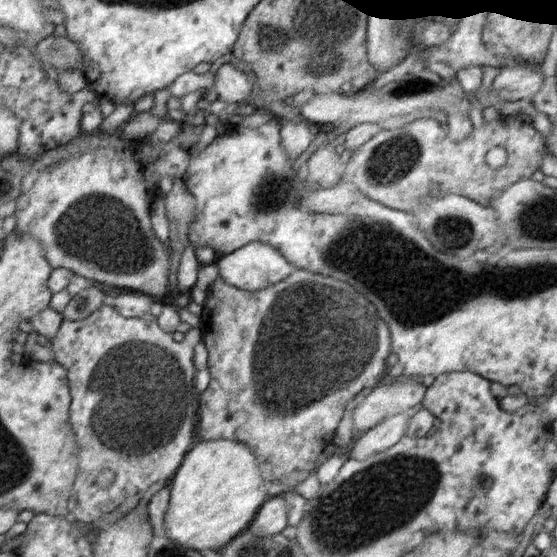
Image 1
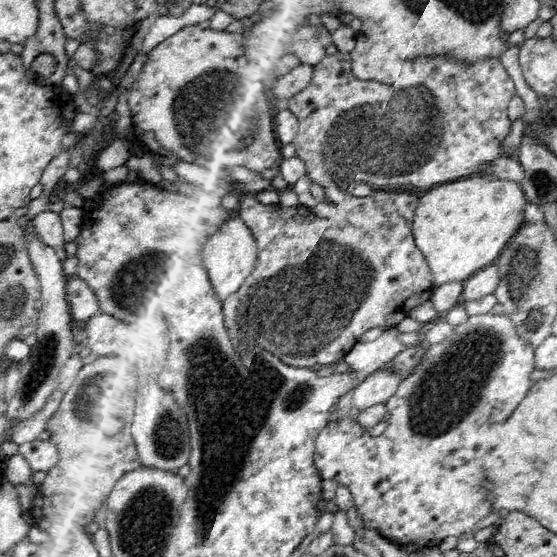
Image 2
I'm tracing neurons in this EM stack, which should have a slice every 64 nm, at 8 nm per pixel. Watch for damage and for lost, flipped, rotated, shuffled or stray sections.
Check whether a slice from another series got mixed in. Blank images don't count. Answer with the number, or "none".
none

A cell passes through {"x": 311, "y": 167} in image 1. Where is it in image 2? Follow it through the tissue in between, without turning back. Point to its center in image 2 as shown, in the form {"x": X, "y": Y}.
{"x": 108, "y": 337}

